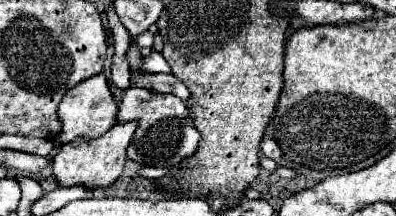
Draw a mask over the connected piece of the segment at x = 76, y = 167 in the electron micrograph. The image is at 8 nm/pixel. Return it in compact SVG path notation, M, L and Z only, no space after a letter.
M127 121L113 125L103 137L93 137L91 141L71 141L61 147L61 151L53 159L53 175L55 179L69 187L69 185L85 185L85 187L107 187L111 185L121 173L127 161L127 145L137 129L137 121Z

